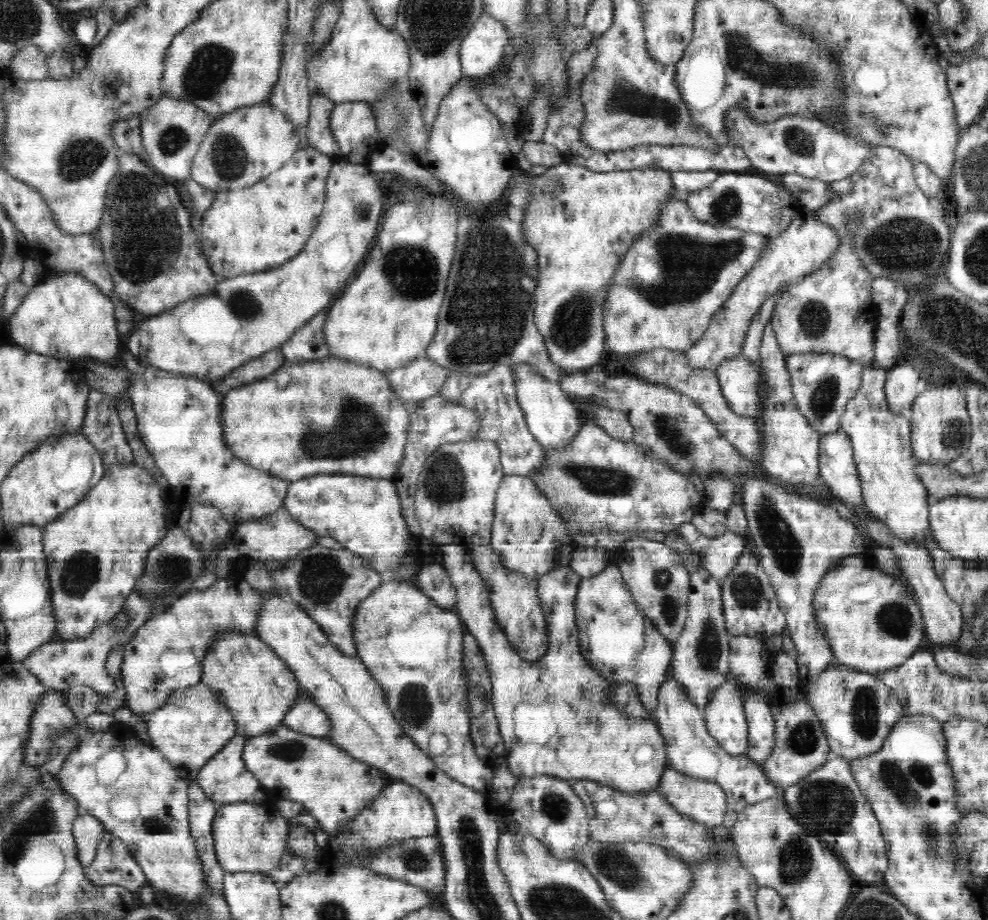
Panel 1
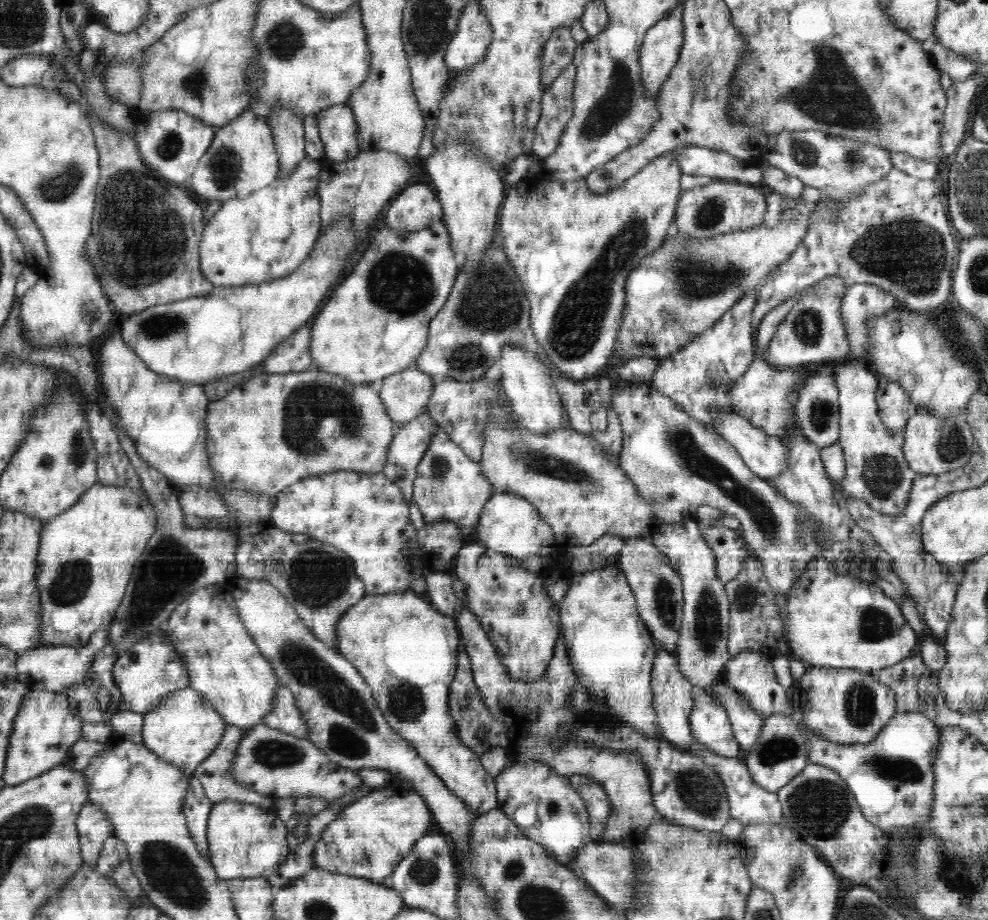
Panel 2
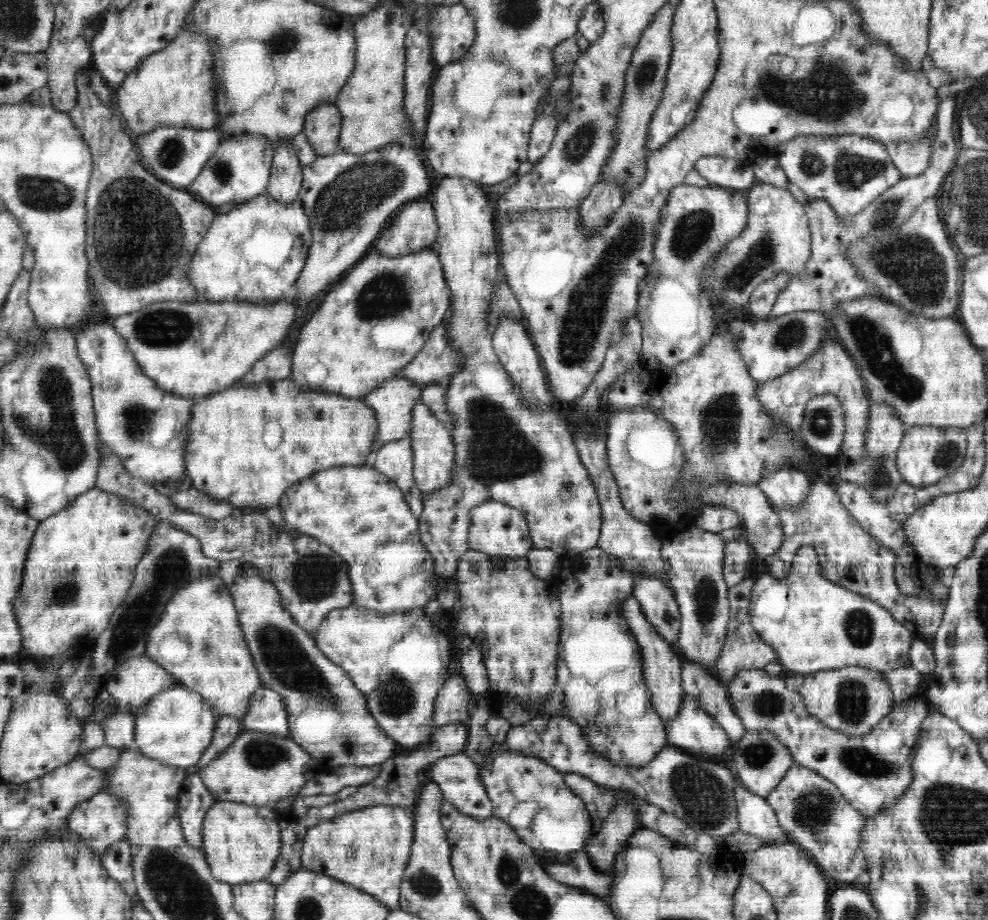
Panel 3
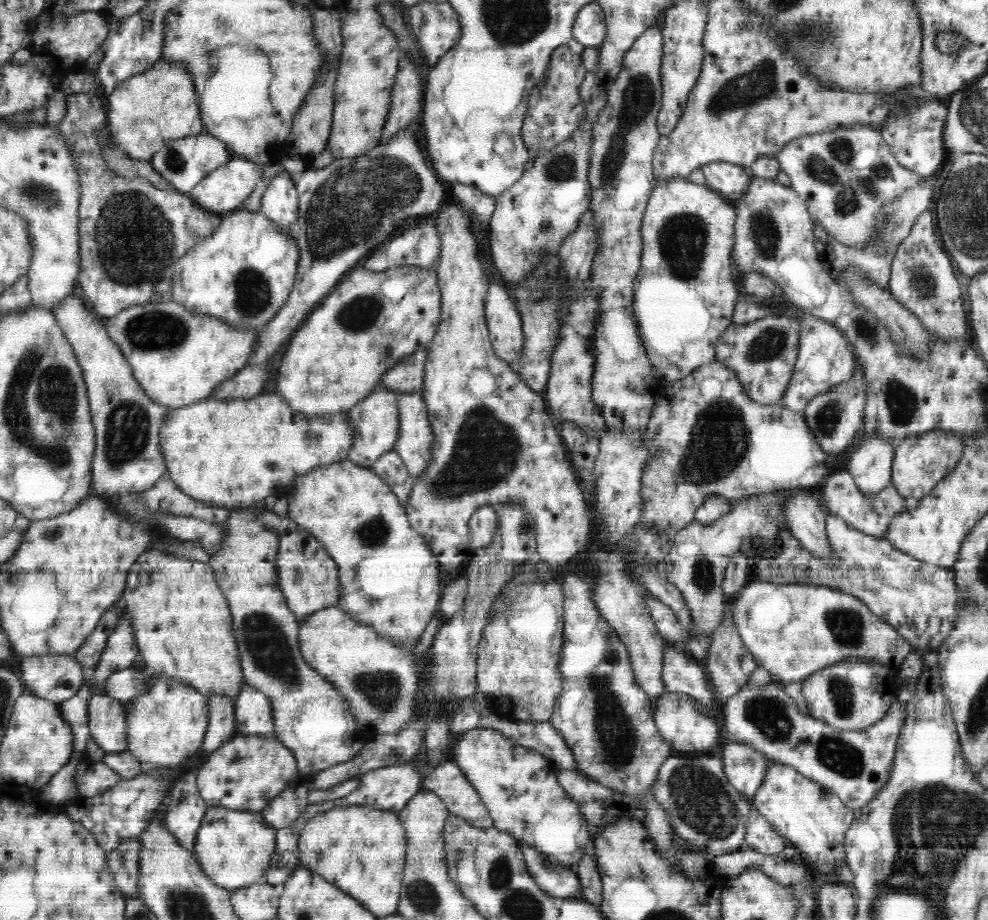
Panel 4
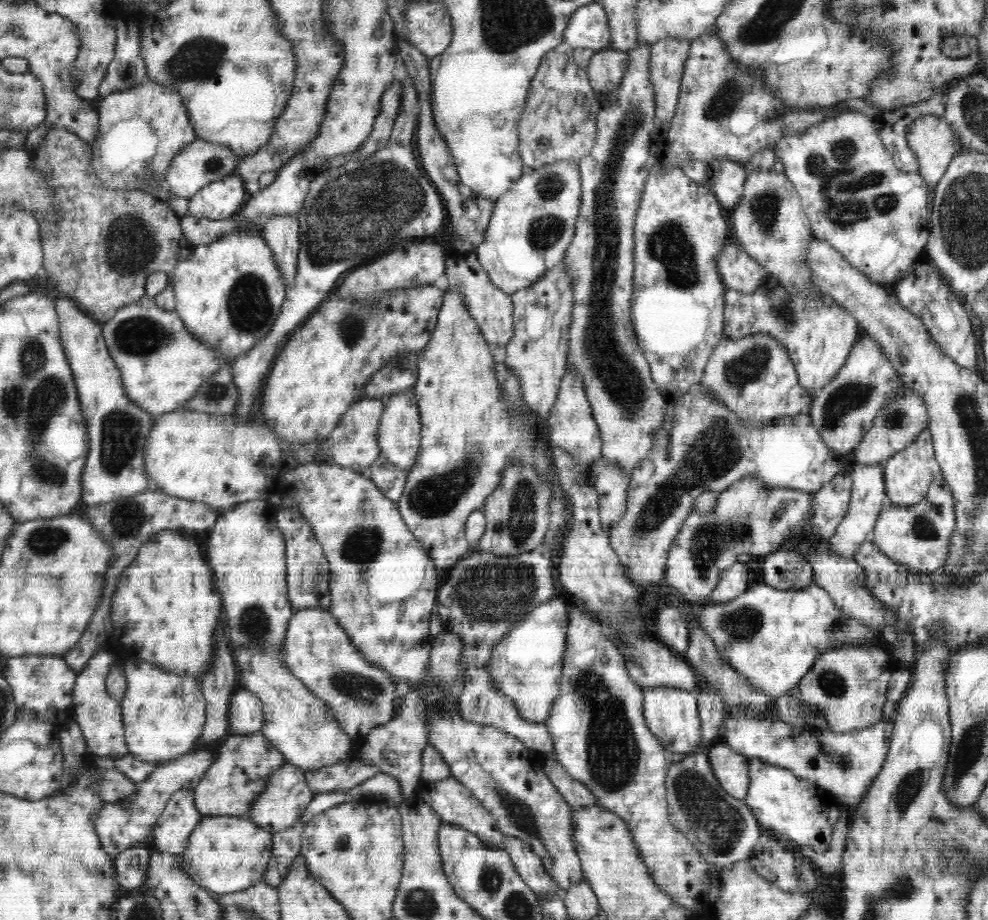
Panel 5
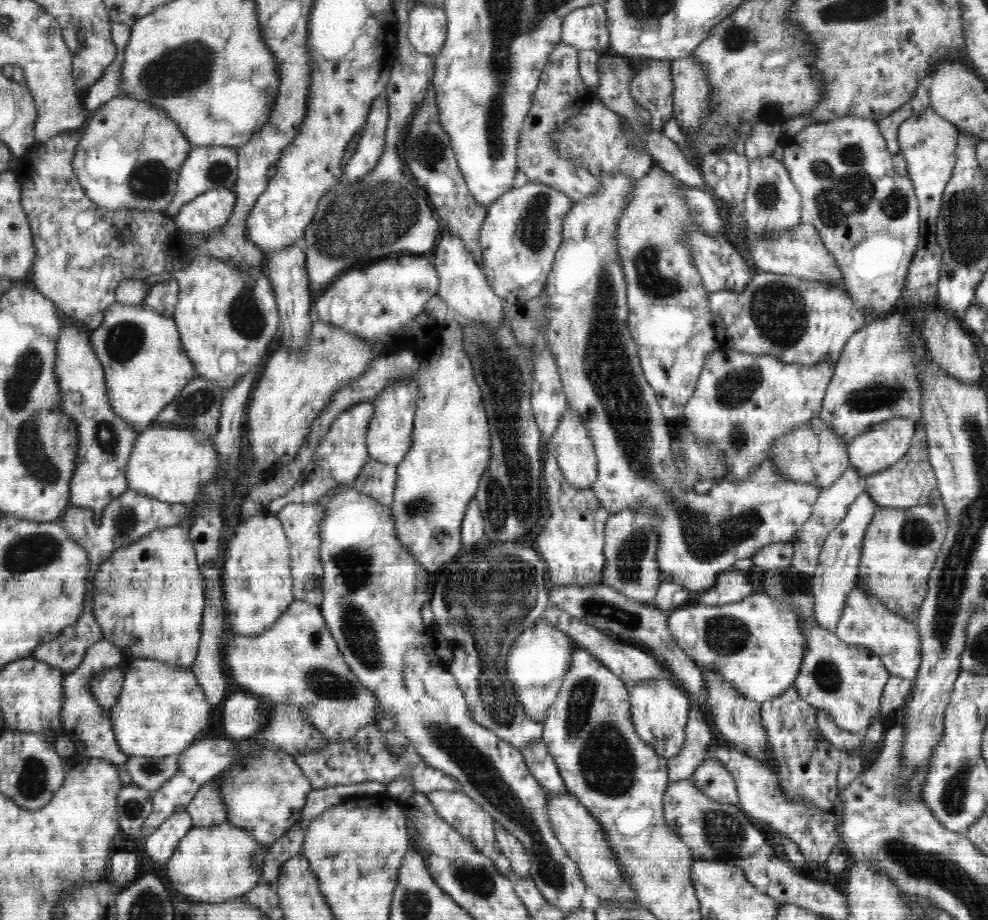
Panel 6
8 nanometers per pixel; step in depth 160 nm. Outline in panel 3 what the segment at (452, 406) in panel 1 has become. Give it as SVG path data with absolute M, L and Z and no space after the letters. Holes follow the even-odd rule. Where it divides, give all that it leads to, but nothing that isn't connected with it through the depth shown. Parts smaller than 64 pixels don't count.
M410 436L382 446L374 454L371 466L398 485L412 514L418 518L424 503L413 477L414 457L412 457Z

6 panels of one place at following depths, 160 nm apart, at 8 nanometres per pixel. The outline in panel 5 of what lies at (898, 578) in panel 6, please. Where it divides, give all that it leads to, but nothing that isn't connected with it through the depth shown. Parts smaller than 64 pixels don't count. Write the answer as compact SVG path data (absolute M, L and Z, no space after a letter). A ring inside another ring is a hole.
M938 476L929 486L926 498L922 502L912 506L884 506L880 511L878 520L875 522L875 528L872 531L870 540L882 554L886 554L888 558L898 564L904 564L909 570L913 570L918 574L938 574L948 556L954 530L956 530L955 498L952 496L952 491L948 488L943 477Z

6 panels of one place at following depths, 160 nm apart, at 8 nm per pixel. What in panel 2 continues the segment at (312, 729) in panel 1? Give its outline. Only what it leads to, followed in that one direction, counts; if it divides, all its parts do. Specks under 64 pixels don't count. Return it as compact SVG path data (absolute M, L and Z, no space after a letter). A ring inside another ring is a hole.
M284 686L278 687L275 691L275 701L268 714L264 715L262 723L270 728L295 734L298 738L306 738L309 728L296 706L291 690Z

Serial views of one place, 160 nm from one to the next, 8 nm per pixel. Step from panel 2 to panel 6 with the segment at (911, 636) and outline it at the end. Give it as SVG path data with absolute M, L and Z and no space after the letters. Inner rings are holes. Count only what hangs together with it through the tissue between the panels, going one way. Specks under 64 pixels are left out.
M809 593L790 594L784 600L773 600L767 594L750 594L748 598L724 605L682 606L668 616L668 628L676 644L699 666L706 671L716 671L722 679L729 682L742 696L763 703L782 695L794 684L807 643L801 634L801 624L805 618L813 619L814 601Z

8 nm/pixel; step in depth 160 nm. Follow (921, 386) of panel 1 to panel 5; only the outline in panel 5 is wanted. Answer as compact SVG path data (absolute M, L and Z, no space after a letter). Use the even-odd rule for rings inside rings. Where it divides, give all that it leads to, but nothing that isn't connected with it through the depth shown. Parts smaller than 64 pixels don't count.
M857 463L850 465L849 474L851 476L851 499L847 510L847 515L836 530L836 534L830 540L829 550L833 554L843 556L848 560L854 559L854 556L860 552L860 546L870 539L875 522L878 520L880 511L884 507L885 484L884 484L884 465L864 466Z

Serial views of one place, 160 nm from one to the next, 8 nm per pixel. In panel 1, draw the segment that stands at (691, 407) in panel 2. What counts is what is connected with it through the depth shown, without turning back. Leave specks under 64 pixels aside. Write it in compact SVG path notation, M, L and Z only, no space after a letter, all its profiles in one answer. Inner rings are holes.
M803 208L800 214L789 224L789 227L782 233L771 236L768 244L764 246L764 252L760 254L755 266L742 278L742 282L736 286L732 294L728 296L728 300L718 309L718 312L711 318L710 324L706 332L699 338L687 351L687 361L691 368L696 370L711 370L716 374L716 368L720 366L720 362L732 358L732 356L740 356L744 346L744 340L750 326L750 322L754 315L760 310L762 304L767 298L775 295L782 285L788 285L796 282L812 274L820 268L820 265L831 257L835 250L840 246L839 238L835 230L831 230L831 226L822 224L816 217L814 210Z

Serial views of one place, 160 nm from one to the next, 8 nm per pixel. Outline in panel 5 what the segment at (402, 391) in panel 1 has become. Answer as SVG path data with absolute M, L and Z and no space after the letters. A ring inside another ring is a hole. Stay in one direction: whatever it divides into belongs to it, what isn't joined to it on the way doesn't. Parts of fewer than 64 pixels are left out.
M358 398L337 423L336 429L319 446L316 465L338 465L347 467L356 473L366 473L369 467L380 457L379 432L380 418L385 408L383 398Z

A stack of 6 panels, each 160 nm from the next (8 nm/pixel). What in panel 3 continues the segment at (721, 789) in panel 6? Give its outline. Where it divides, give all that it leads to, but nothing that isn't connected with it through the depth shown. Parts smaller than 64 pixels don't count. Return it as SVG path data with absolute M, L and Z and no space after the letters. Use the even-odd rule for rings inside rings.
M769 730L744 733L733 750L732 762L736 768L736 778L752 793L767 798L768 793L785 777L787 770L794 764L792 755L779 739Z

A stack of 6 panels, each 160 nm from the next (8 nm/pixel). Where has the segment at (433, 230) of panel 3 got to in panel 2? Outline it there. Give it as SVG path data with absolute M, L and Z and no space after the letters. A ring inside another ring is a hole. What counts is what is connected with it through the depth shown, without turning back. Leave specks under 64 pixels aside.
M424 184L409 185L390 202L386 224L396 232L424 230L434 222L440 222L443 210L432 188Z

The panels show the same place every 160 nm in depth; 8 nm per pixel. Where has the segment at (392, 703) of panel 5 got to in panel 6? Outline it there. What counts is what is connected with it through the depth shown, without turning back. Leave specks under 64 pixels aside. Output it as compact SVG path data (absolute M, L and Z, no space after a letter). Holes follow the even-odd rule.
M292 601L275 624L262 634L244 637L231 633L223 648L223 661L230 680L244 692L254 695L260 701L270 704L291 702L299 706L306 715L308 724L315 726L328 741L345 741L355 735L363 726L375 724L379 714L379 702L344 662L335 638L326 626L318 605L306 601Z

